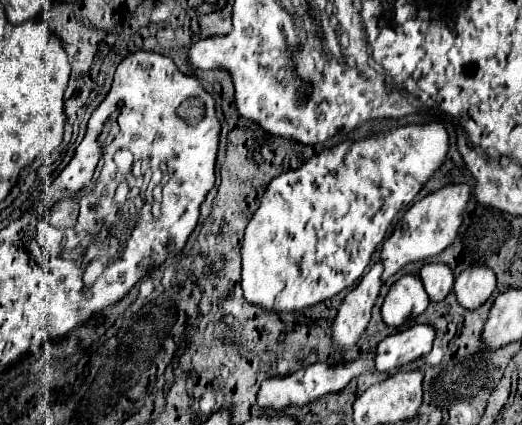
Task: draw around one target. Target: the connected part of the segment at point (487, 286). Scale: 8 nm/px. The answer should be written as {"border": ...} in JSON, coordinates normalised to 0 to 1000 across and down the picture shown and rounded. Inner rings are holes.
{"border":[[[925,624],[891,633],[875,652],[868,675],[875,694],[875,713],[895,732],[921,722],[941,699],[944,680],[948,680],[948,647]]]}

